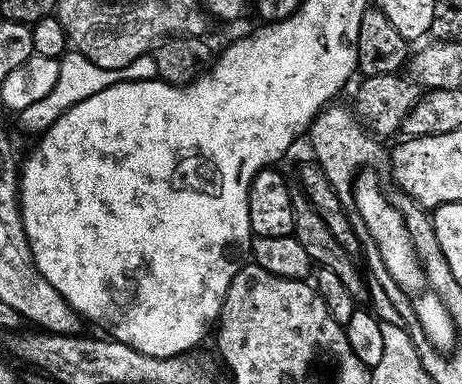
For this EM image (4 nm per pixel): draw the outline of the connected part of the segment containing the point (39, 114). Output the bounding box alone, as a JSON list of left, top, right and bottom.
[16,50,158,136]

